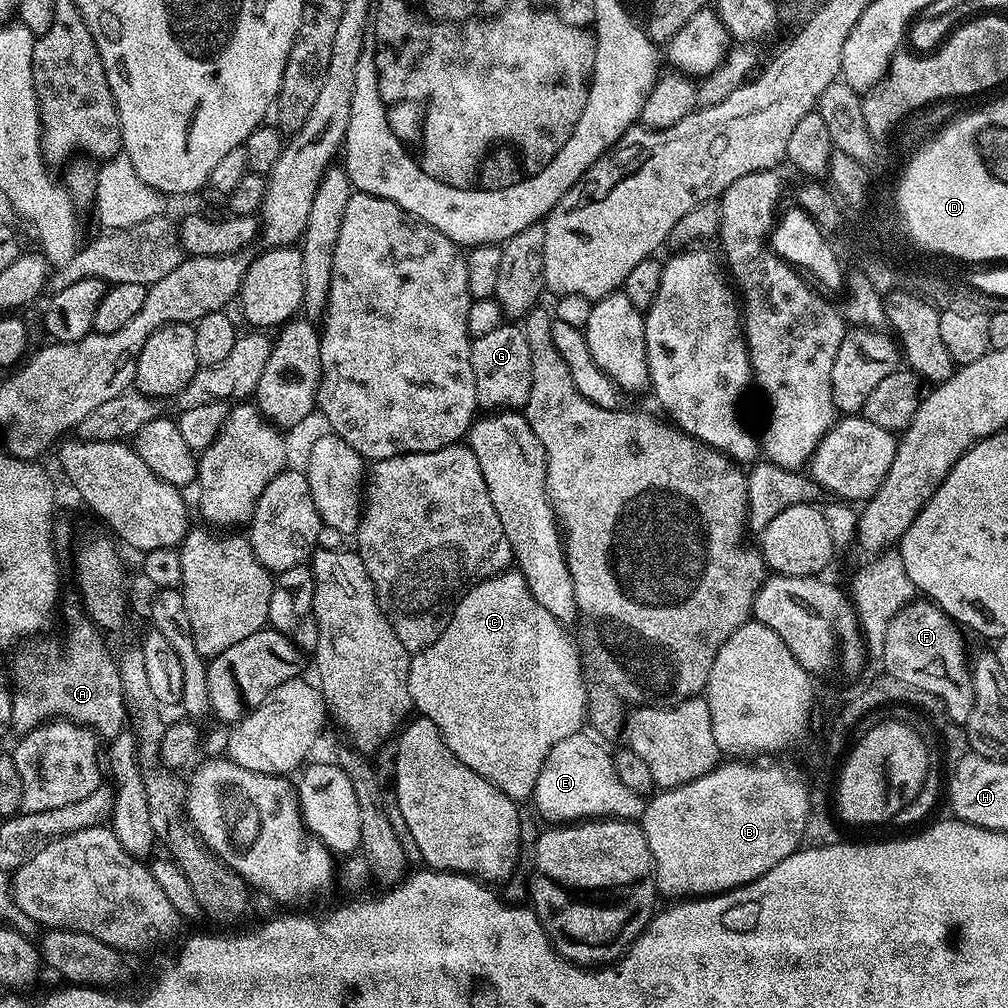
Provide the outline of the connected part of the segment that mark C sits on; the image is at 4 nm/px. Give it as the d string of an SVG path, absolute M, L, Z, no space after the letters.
M505 570L498 576L489 576L487 580L479 581L463 598L459 604L452 609L446 630L428 648L423 648L420 652L412 656L410 666L410 698L412 707L419 715L425 716L442 734L446 746L462 761L470 770L474 770L482 778L486 778L498 790L502 790L512 800L523 802L531 797L536 790L538 774L544 765L544 759L550 754L550 750L562 738L570 738L570 734L581 731L585 727L588 714L588 686L584 674L582 663L582 652L576 649L574 641L568 637L569 629L560 624L546 606L538 606L534 594L530 594L530 586L526 578L518 570Z

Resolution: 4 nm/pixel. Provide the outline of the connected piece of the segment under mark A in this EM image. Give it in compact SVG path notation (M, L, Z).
M91 622L76 624L68 632L68 645L64 656L52 644L37 639L35 642L24 642L15 649L16 657L10 667L10 684L12 687L12 728L23 734L42 726L47 720L69 720L91 728L97 737L115 738L125 731L126 713L124 711L124 683L116 665L115 655L109 645L98 637L98 629Z

